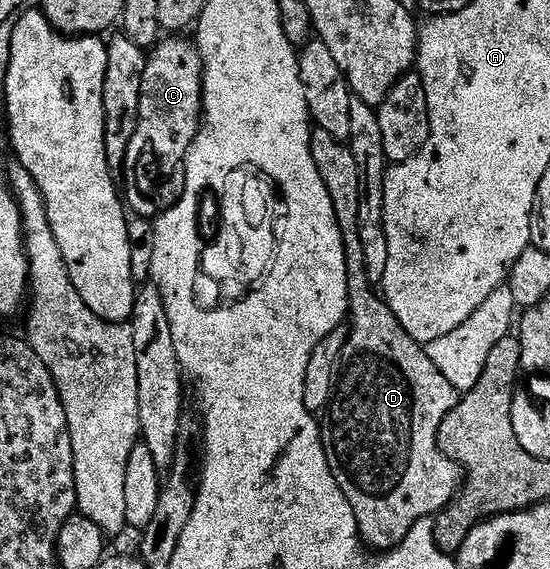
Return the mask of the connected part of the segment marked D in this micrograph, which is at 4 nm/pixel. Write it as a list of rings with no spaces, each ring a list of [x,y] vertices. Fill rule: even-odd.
[[[315,127],[310,134],[310,145],[312,158],[316,158],[316,166],[320,170],[320,178],[324,178],[328,186],[328,194],[332,194],[332,206],[340,222],[346,247],[350,295],[341,380],[328,409],[330,425],[324,428],[326,457],[340,490],[344,490],[344,498],[348,498],[352,506],[363,545],[374,550],[394,550],[410,533],[412,526],[416,526],[416,522],[437,516],[449,508],[451,500],[459,495],[464,472],[438,449],[438,431],[447,414],[458,405],[460,393],[452,386],[452,382],[448,382],[448,378],[444,378],[444,374],[440,374],[440,370],[436,370],[436,366],[432,366],[432,358],[428,358],[425,347],[417,344],[408,330],[400,326],[396,314],[392,314],[385,299],[366,276],[364,246],[360,242],[358,229],[362,197],[360,170],[356,166],[356,158],[352,158],[349,143],[332,138],[328,130]]]

